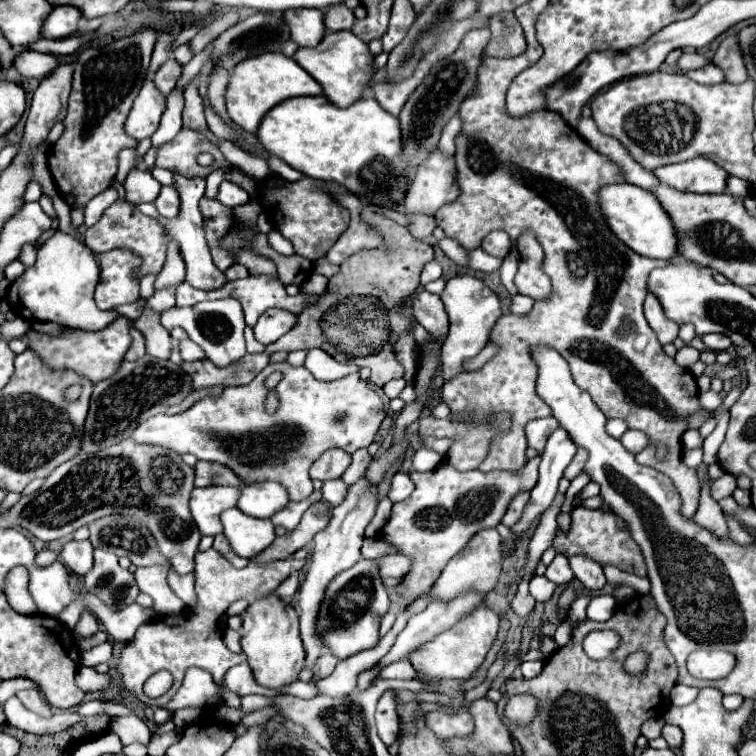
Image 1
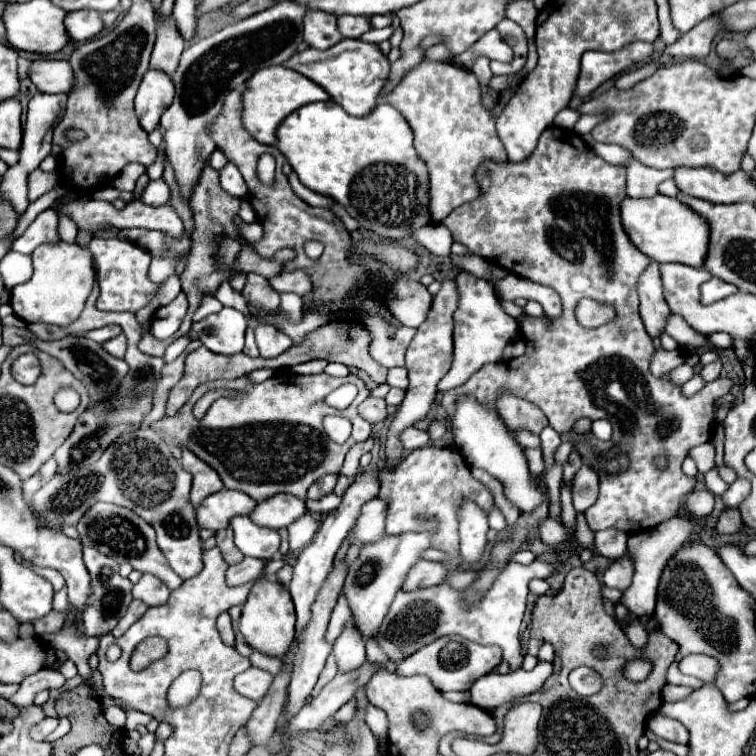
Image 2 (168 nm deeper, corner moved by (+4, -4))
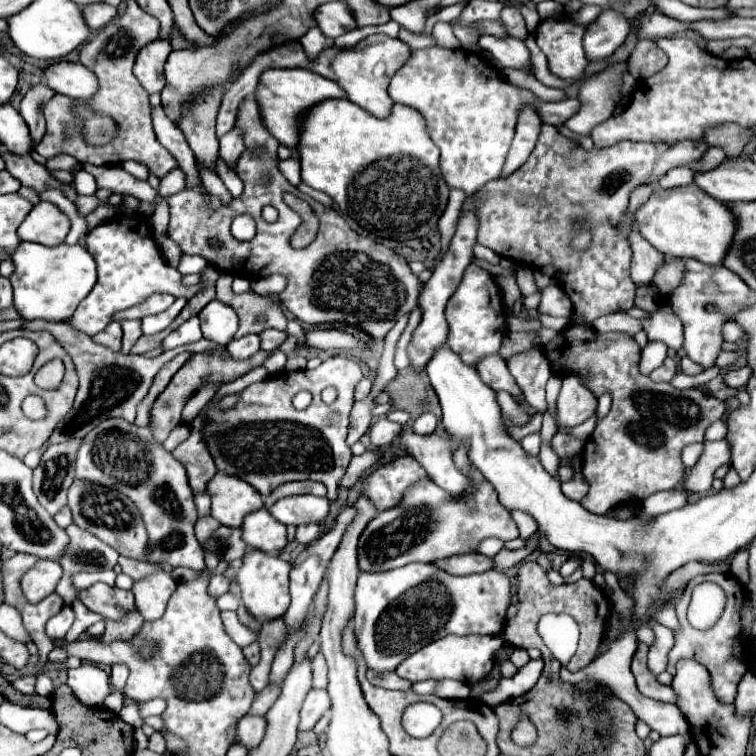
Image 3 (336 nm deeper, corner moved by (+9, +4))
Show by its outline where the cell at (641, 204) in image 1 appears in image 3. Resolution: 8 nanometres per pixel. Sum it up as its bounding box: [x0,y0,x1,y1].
[635,185,737,265]

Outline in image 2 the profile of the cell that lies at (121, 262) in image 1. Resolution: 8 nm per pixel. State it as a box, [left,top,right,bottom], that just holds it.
[90,237,158,311]

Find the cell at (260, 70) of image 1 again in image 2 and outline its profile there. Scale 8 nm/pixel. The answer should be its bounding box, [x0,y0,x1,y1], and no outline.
[242,65,330,145]

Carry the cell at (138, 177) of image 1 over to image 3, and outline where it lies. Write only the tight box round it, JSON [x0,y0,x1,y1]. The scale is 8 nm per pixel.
[159,169,185,197]

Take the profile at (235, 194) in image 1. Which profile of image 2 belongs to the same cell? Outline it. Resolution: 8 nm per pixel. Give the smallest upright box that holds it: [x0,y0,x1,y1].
[220,163,248,199]

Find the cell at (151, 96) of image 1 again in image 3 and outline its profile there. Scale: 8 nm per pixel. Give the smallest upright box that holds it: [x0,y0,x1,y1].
[133,39,171,93]

